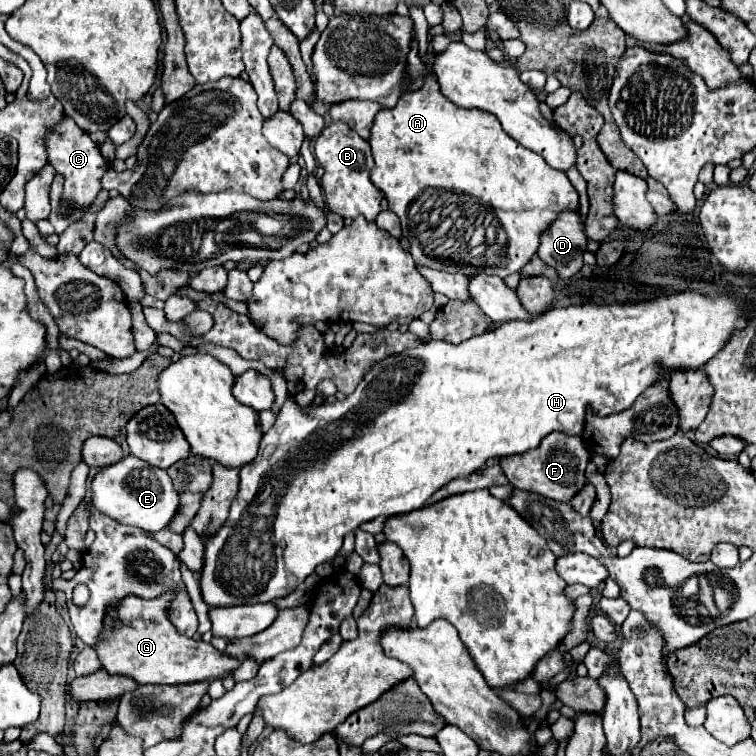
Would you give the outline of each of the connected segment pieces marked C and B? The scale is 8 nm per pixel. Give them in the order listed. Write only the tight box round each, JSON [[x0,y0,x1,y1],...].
[[46,116,110,218],[314,122,384,220]]

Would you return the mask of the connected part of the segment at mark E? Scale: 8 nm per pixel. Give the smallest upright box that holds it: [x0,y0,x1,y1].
[92,456,178,532]

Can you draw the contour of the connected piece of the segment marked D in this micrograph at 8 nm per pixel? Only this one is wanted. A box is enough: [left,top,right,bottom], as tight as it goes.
[538,210,588,278]

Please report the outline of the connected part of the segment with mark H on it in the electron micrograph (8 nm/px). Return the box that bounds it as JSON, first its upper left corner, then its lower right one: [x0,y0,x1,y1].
[200,290,752,606]

